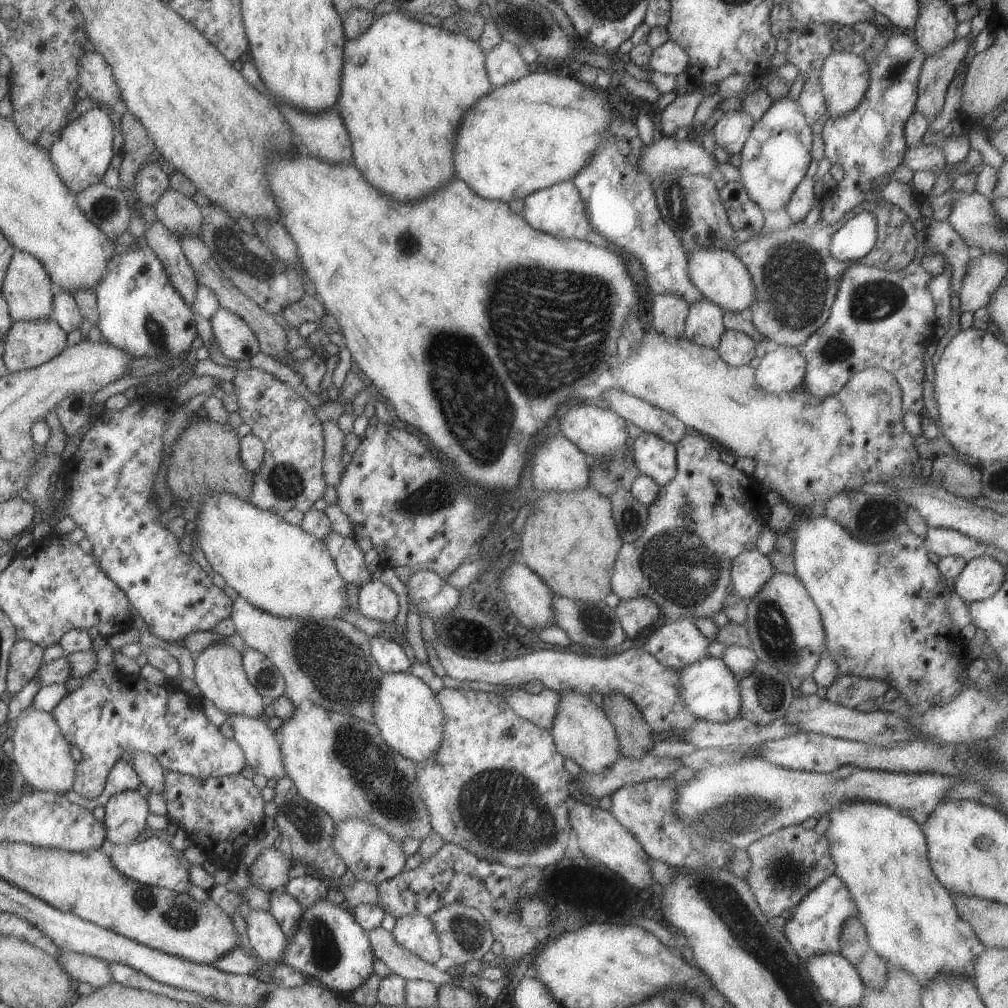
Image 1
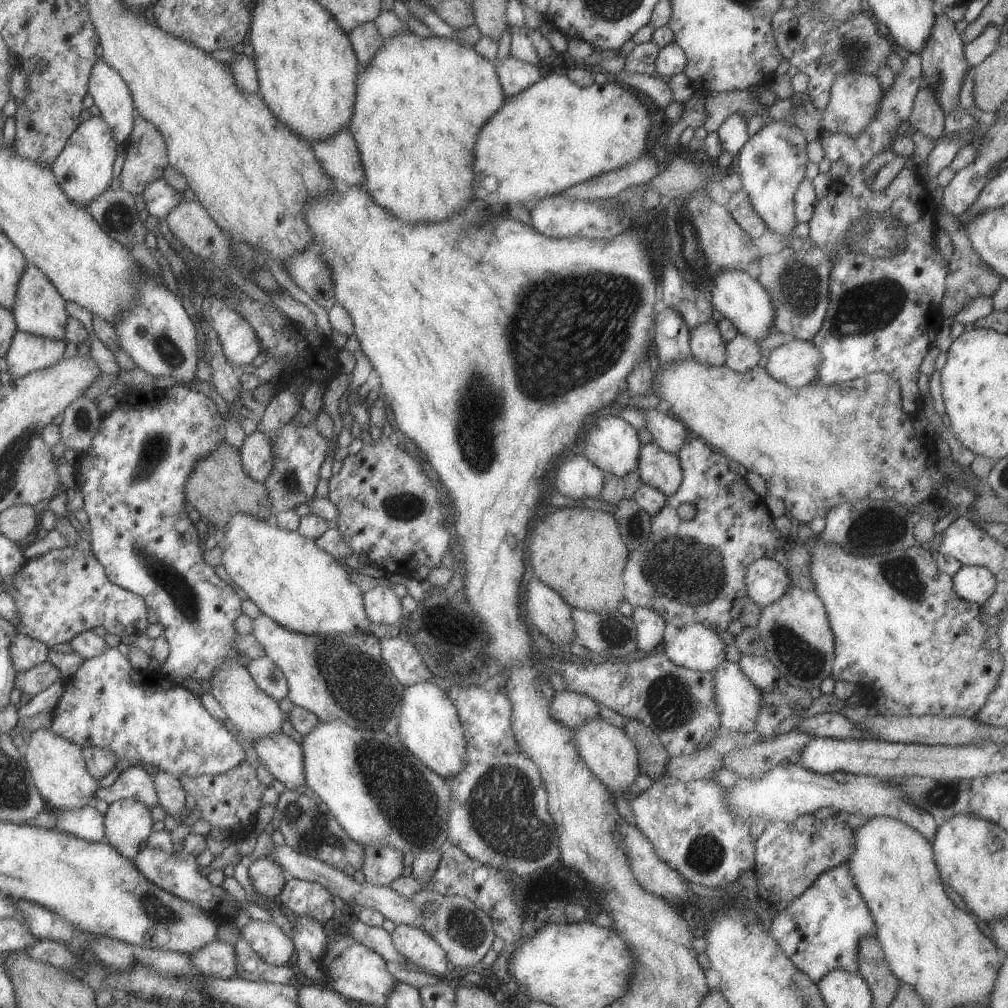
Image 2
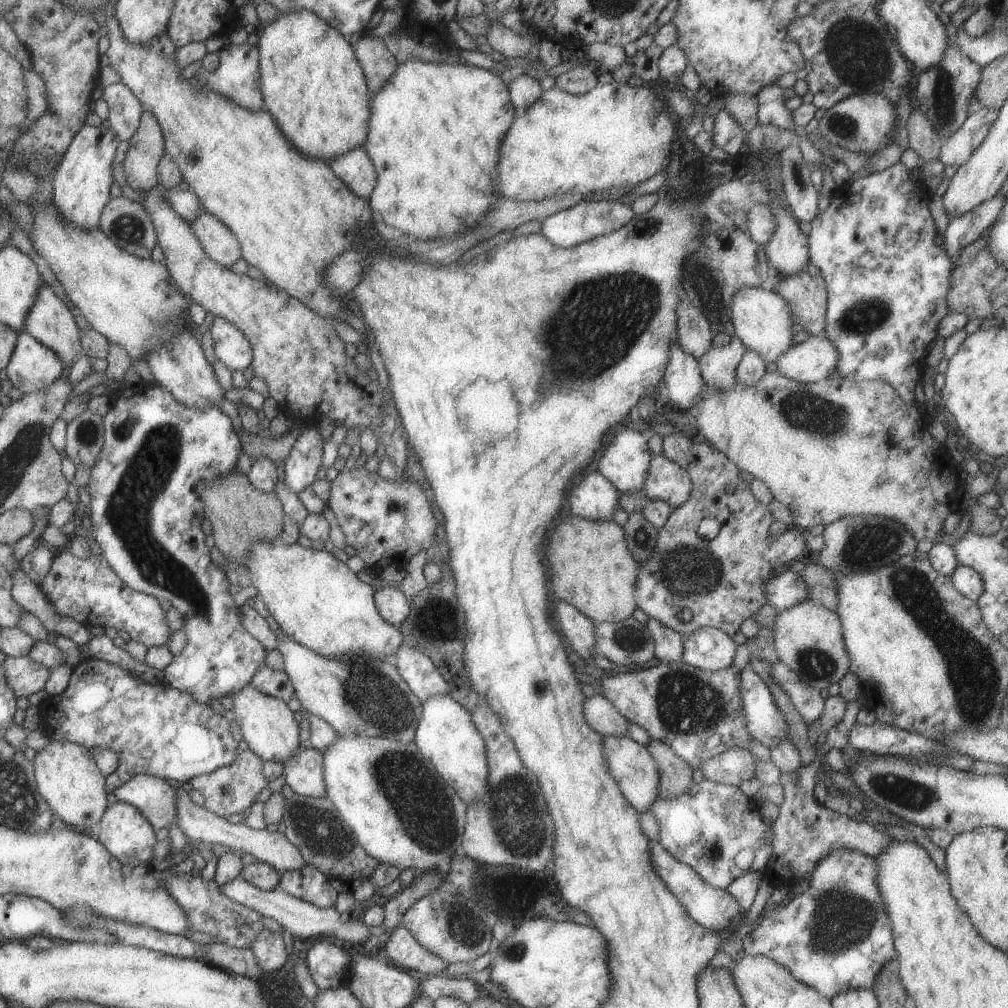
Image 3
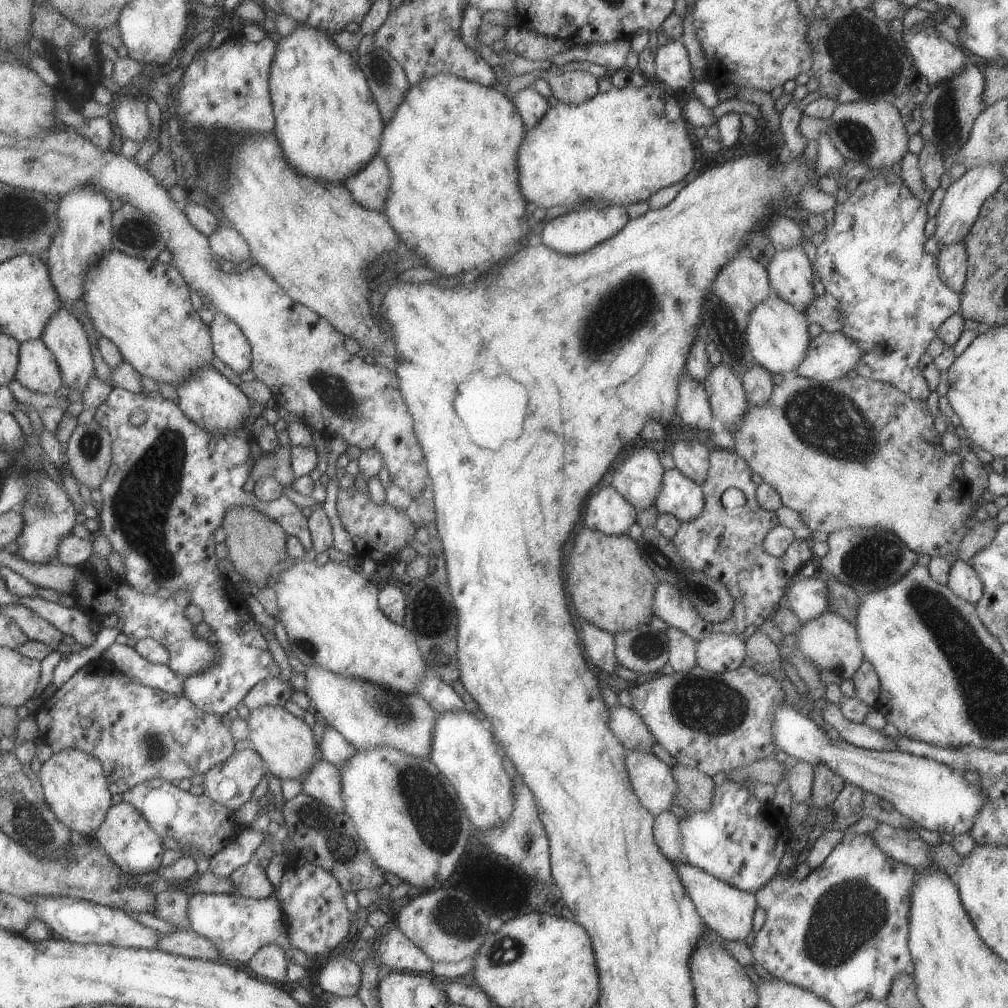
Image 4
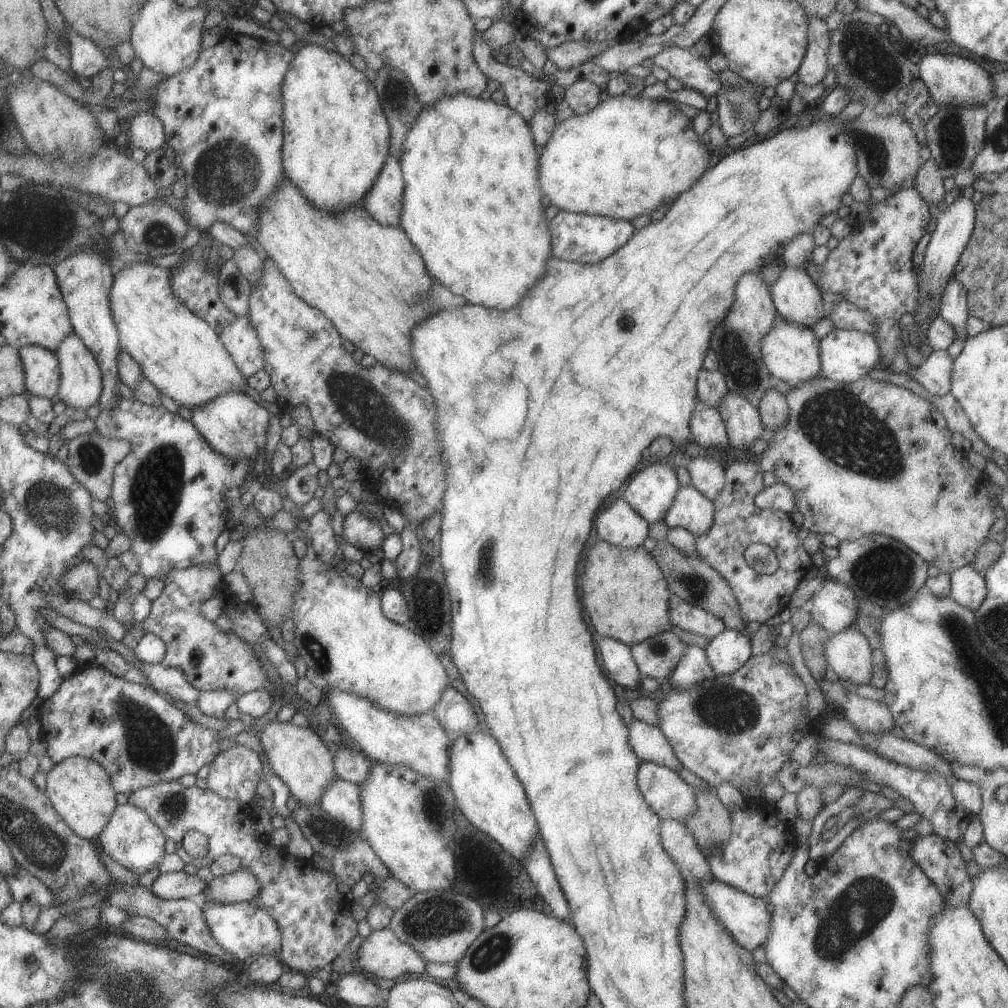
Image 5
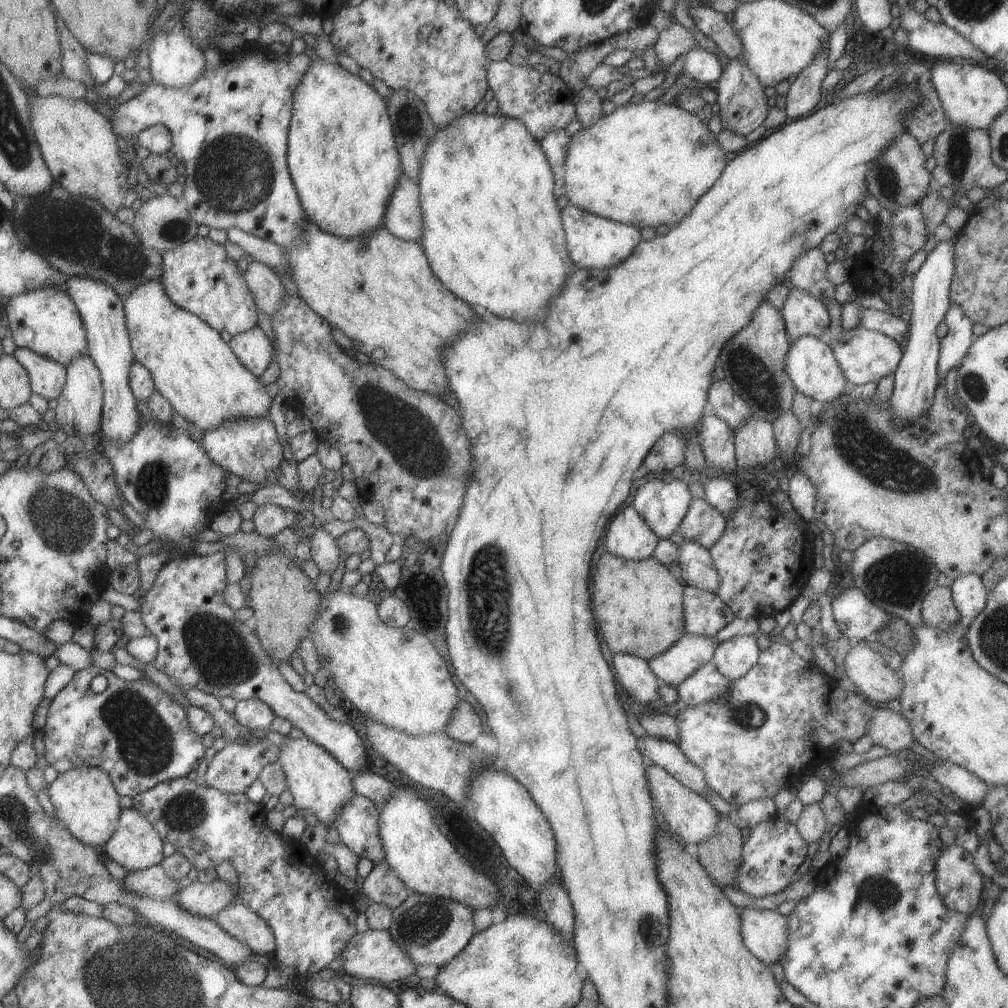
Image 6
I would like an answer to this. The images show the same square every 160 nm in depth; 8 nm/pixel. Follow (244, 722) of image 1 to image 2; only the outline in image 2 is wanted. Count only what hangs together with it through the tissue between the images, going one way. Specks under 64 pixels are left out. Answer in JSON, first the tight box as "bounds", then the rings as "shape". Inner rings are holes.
{"bounds":[252,731,307,789],"shape":[[[281,731],[273,733],[270,737],[263,737],[252,743],[257,755],[258,764],[264,764],[265,768],[275,780],[279,780],[285,789],[295,787],[307,787],[304,779],[304,758],[299,743],[296,743]]]}

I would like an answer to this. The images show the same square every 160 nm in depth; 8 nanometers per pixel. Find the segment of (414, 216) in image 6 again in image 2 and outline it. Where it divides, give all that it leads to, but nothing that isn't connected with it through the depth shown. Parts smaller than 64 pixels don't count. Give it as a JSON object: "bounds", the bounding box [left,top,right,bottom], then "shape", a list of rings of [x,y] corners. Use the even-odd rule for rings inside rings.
{"bounds":[309,129,364,187],"shape":[[[347,129],[334,133],[324,141],[309,144],[327,176],[343,180],[350,187],[363,187],[364,170],[354,138]]]}

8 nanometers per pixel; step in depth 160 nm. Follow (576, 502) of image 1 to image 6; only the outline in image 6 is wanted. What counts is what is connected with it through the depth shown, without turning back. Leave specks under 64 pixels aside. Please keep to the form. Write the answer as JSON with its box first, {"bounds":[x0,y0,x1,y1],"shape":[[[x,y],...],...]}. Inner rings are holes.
{"bounds":[591,554,683,661],"shape":[[[601,554],[591,570],[591,610],[597,628],[611,652],[634,655],[649,661],[664,654],[683,634],[683,584],[654,558],[626,560]]]}

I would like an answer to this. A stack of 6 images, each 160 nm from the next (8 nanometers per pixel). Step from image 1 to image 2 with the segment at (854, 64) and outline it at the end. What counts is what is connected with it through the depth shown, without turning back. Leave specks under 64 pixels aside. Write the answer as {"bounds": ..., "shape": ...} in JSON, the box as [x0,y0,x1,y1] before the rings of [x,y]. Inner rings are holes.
{"bounds":[819,70,884,137],"shape":[[[859,70],[839,75],[831,85],[828,103],[819,119],[821,131],[842,133],[850,137],[861,133],[876,115],[876,110],[879,110],[880,100],[884,95],[879,85],[877,77],[866,75]]]}

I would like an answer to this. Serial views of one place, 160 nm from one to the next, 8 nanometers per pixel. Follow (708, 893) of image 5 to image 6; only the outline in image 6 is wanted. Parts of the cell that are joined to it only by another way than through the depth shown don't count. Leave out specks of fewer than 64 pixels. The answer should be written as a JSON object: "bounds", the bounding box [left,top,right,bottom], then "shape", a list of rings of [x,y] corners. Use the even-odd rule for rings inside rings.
{"bounds":[740,909,787,966],"shape":[[[777,909],[741,910],[740,930],[743,945],[760,962],[770,966],[784,958],[787,922]]]}

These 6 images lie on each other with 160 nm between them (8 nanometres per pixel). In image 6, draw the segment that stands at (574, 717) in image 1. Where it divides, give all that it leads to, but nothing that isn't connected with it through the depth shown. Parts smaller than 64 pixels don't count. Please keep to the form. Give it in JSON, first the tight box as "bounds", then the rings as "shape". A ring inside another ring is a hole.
{"bounds":[644,763,720,845],"shape":[[[646,763],[644,772],[648,792],[653,796],[657,810],[663,814],[663,820],[673,836],[678,837],[683,844],[697,845],[716,834],[720,816],[706,799],[682,786],[659,766]]]}

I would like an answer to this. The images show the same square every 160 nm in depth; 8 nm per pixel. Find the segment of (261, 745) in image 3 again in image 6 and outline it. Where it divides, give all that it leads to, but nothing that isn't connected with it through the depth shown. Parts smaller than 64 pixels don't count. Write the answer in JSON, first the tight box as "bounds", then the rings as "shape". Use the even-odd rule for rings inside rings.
{"bounds":[273,736,356,827],"shape":[[[288,736],[274,737],[277,741],[277,756],[273,756],[284,774],[286,789],[293,797],[295,809],[304,809],[316,817],[325,827],[331,827],[336,813],[356,795],[352,776],[330,753],[306,737],[292,739]],[[285,737],[285,740],[284,740]]]}

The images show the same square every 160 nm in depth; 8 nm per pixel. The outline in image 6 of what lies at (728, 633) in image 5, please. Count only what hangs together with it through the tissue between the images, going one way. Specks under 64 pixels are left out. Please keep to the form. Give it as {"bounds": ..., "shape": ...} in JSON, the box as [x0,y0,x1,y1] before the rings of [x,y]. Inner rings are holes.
{"bounds":[712,635,760,681],"shape":[[[757,635],[733,636],[729,640],[718,642],[712,661],[717,671],[729,681],[743,677],[756,664],[760,651],[756,644]]]}

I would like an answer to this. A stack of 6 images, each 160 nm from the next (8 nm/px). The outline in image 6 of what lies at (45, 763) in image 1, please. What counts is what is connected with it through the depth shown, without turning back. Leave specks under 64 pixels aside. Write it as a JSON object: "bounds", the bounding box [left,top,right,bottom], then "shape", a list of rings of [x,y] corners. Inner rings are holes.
{"bounds":[46,765,122,850],"shape":[[[81,765],[70,768],[68,772],[59,773],[46,789],[55,817],[64,828],[81,844],[103,850],[103,846],[117,829],[118,816],[122,810],[118,802],[120,797],[108,775],[99,768]]]}

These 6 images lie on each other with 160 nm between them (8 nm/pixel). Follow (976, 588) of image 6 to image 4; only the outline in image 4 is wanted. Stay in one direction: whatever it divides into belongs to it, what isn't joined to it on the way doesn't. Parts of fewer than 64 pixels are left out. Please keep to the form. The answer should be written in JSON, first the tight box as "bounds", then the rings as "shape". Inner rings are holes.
{"bounds":[946,559,983,604],"shape":[[[957,559],[948,570],[946,584],[955,596],[975,604],[983,596],[983,587],[979,576],[971,564]]]}

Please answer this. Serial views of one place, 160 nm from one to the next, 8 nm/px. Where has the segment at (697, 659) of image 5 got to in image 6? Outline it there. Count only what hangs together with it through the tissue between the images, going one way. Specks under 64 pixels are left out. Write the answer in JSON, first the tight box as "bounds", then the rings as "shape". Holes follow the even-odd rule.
{"bounds":[674,662,730,707],"shape":[[[713,662],[698,669],[691,677],[683,680],[674,690],[683,706],[691,707],[703,702],[728,696],[730,681],[719,674]]]}

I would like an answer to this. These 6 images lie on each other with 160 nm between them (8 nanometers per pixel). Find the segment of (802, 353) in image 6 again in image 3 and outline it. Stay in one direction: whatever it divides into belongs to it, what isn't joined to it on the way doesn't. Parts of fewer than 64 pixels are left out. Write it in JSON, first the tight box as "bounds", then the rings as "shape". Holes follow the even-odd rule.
{"bounds":[731,287,796,363],"shape":[[[743,287],[732,298],[731,322],[735,336],[745,345],[746,349],[756,352],[765,363],[776,362],[782,352],[794,343],[796,325],[791,316],[787,301],[775,291],[761,287]]]}

